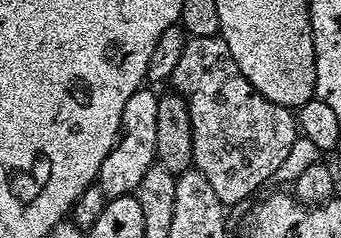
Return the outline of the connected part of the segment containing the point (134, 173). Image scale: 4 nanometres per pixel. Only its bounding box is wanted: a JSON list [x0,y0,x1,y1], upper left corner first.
[97,88,158,199]

